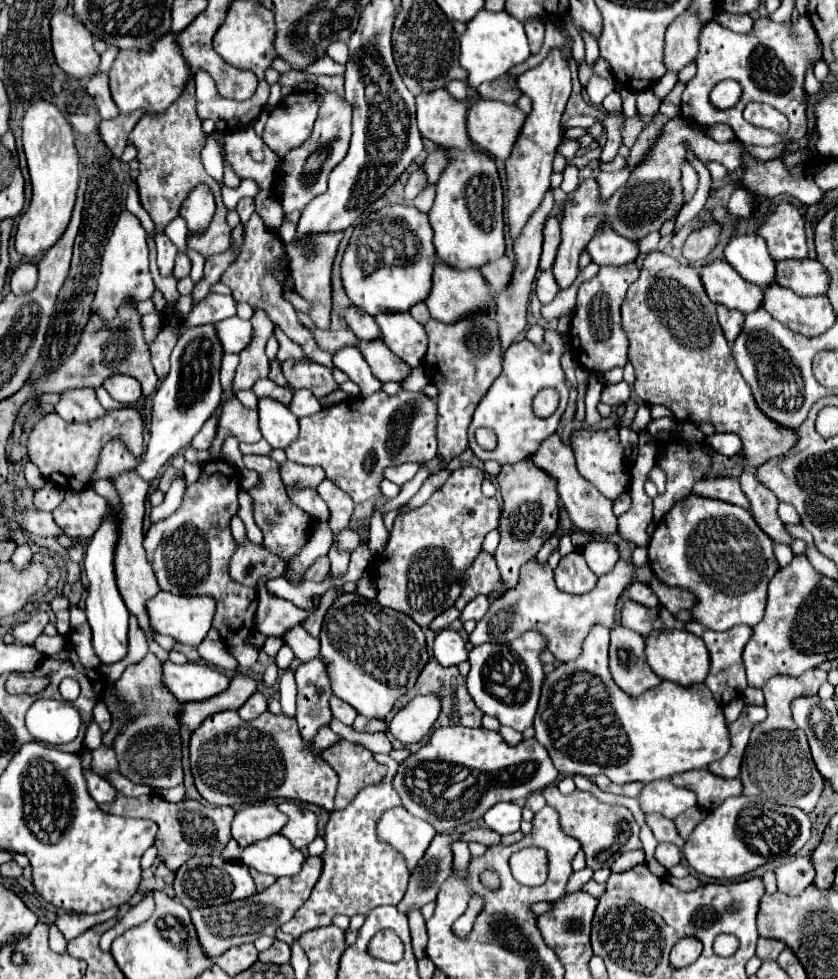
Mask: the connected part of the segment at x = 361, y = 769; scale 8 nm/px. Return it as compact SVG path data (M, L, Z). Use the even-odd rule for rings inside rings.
M337 741L333 747L325 749L321 755L339 775L341 793L335 795L335 811L347 807L347 803L365 785L379 783L387 773L387 767L377 763L373 753L349 741Z

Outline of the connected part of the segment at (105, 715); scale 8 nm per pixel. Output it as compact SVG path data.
M99 701L99 703L95 705L95 709L93 709L93 719L97 721L97 725L101 727L103 733L109 731L109 727L111 727L111 713L109 713L109 709L107 709L107 705L105 705L103 701Z

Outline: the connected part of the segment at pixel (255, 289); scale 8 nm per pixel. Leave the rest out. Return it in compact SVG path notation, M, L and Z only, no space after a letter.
M253 213L251 219L243 225L243 235L245 235L245 243L243 243L243 249L241 249L241 253L239 253L239 259L223 273L221 283L225 283L225 285L233 291L235 301L245 301L245 303L249 303L253 309L265 311L273 325L281 327L281 329L285 331L285 335L287 335L291 341L295 341L295 343L301 345L305 357L309 357L309 359L315 361L315 363L333 367L331 355L327 355L327 351L323 351L323 349L317 347L317 343L313 341L311 333L299 323L299 319L297 319L295 309L291 307L291 303L287 303L285 299L281 299L281 287L279 287L279 283L277 283L277 281L271 277L271 273L269 273L269 263L271 263L275 257L279 257L279 255L283 253L279 239L275 239L275 235L265 227L263 219L261 219L257 213Z

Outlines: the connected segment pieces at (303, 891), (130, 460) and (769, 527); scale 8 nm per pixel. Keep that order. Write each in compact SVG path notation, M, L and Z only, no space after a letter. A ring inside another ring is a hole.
M307 857L299 875L293 877L279 877L271 887L267 887L261 893L255 893L243 901L231 901L225 903L225 911L221 907L205 907L205 909L193 909L191 911L191 921L195 923L195 931L199 935L199 945L203 951L207 951L209 959L219 957L233 945L243 945L243 943L253 943L261 935L273 937L275 931L287 923L293 913L305 903L309 897L315 881L321 875L321 859L317 857Z
M111 439L99 453L91 483L95 483L95 479L113 479L123 471L131 471L135 469L135 463L139 463L139 457L135 457L121 439Z
M661 251L649 253L643 261L639 279L627 291L627 297L621 305L621 317L623 317L623 331L627 333L627 339L629 339L629 361L635 367L635 385L633 385L635 393L651 405L659 403L659 405L669 407L675 419L679 421L693 421L693 423L711 421L717 433L737 433L743 441L743 455L747 457L747 465L739 481L741 481L743 493L749 499L751 515L755 523L761 527L761 531L765 531L775 543L785 543L785 545L791 543L789 541L791 535L787 533L785 523L777 515L779 501L771 491L767 491L761 483L757 483L755 469L771 457L785 455L787 449L791 449L797 441L795 433L791 429L783 429L775 425L755 405L749 385L743 381L735 365L735 359L731 357L731 349L717 323L715 303L707 297L697 269L685 267Z

